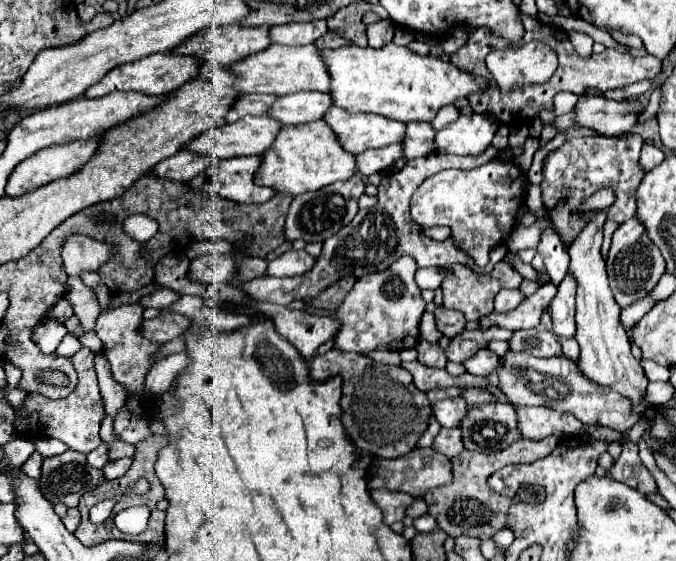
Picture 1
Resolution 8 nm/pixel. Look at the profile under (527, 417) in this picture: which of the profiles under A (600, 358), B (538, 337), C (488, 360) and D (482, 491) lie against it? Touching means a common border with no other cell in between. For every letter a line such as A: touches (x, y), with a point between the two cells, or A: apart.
A: apart
B: apart
C: apart
D: touches (542, 438)

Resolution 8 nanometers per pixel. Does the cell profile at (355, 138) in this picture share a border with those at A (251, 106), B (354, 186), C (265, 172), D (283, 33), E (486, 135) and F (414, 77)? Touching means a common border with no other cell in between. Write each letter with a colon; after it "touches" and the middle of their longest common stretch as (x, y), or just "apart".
A: apart
B: apart
C: touches (338, 138)
D: apart
E: apart
F: touches (370, 112)

